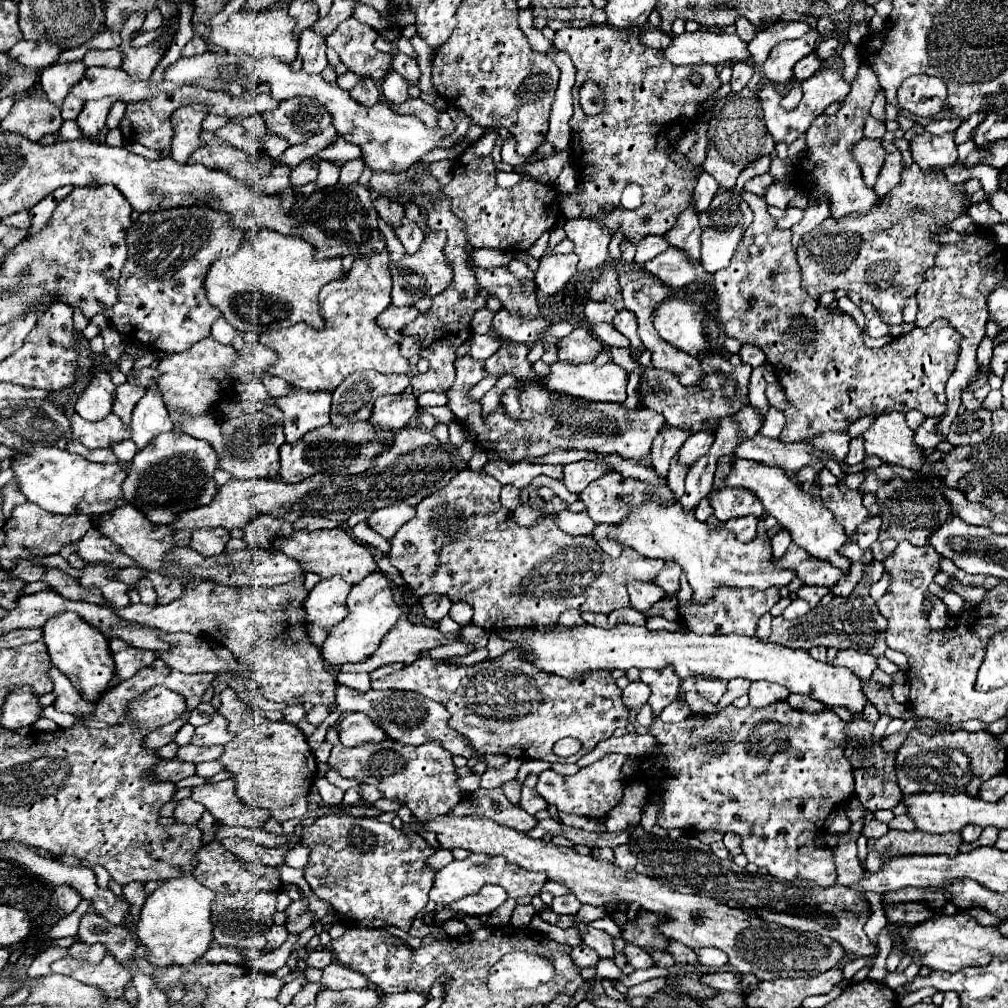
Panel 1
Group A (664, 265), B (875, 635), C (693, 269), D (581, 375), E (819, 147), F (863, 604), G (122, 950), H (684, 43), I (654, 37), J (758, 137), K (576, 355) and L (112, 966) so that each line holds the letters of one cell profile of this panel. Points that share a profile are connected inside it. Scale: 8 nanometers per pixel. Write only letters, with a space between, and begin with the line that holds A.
A C
B F
D
E
G
H
I
J
K
L

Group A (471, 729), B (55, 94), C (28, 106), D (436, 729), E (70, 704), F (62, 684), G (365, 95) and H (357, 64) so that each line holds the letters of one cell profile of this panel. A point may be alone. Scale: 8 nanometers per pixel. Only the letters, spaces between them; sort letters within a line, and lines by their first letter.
A
B
C
D
E F
G
H

